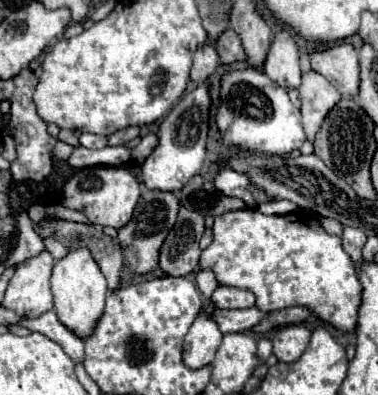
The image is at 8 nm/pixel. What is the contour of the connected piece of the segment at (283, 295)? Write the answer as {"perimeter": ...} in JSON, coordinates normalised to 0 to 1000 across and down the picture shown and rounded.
{"perimeter":[[[635,529],[571,549],[561,585],[566,605],[534,635],[529,676],[561,681],[582,722],[661,732],[677,747],[683,782],[735,787],[772,772],[810,772],[857,818],[878,818],[889,833],[931,838],[942,828],[958,722],[942,701],[931,656],[905,630],[899,600],[868,595],[831,544],[804,534],[783,534],[767,544],[693,544],[683,529]]]}

